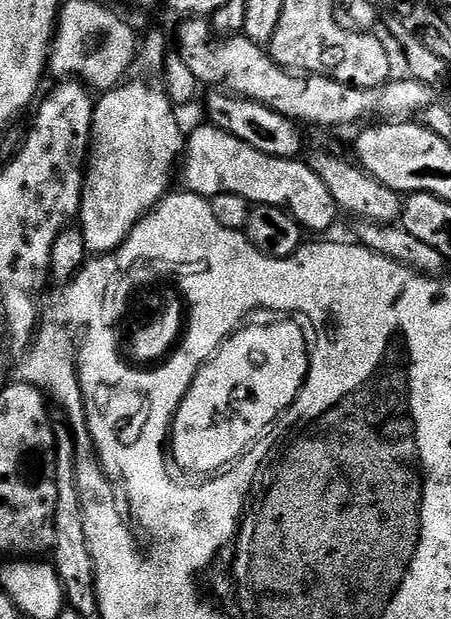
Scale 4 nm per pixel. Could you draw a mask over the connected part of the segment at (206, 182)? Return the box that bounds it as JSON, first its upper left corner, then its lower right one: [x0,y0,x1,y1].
[181,123,337,232]

